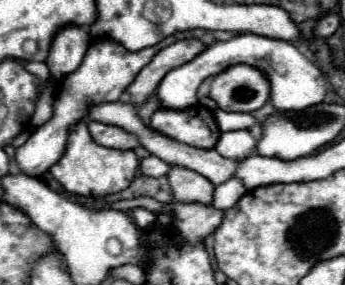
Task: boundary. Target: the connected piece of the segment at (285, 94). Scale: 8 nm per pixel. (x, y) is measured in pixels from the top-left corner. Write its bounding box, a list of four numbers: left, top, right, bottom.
[157,33,327,111]

